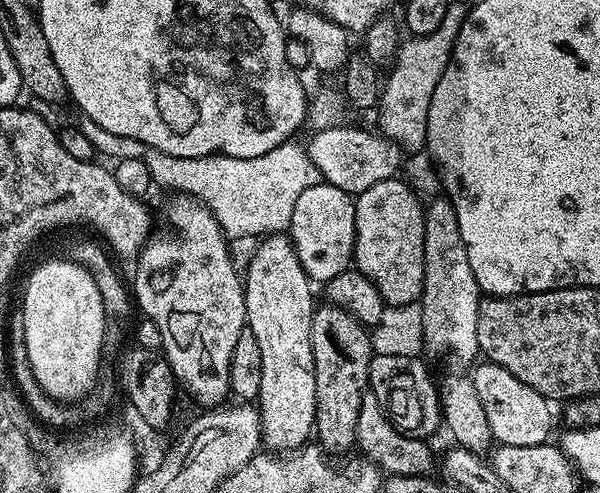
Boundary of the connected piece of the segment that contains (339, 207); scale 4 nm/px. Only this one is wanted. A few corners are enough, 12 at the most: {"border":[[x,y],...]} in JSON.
{"border":[[308,186],[288,235],[311,281],[351,267],[351,193]]}

